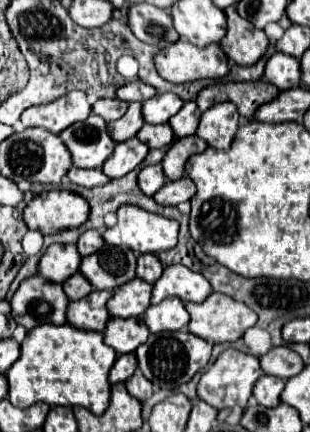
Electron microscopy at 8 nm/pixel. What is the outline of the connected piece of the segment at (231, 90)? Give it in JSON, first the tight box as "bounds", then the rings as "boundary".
{"bounds":[195,79,279,117],"boundary":[[[259,79],[259,81],[229,81],[229,83],[215,83],[209,87],[203,87],[195,103],[199,111],[207,111],[211,105],[219,101],[231,101],[237,105],[239,115],[243,117],[253,117],[255,109],[271,99],[275,99],[279,93],[277,87],[273,87],[269,81]]]}

